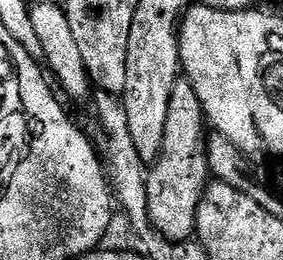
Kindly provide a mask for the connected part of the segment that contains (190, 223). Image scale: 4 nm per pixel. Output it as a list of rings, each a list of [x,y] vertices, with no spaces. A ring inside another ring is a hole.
[[[180,77],[169,97],[169,118],[165,121],[161,153],[146,172],[147,212],[151,228],[171,243],[189,243],[196,238],[199,207],[211,175],[207,160],[208,134],[201,101],[190,81]]]

